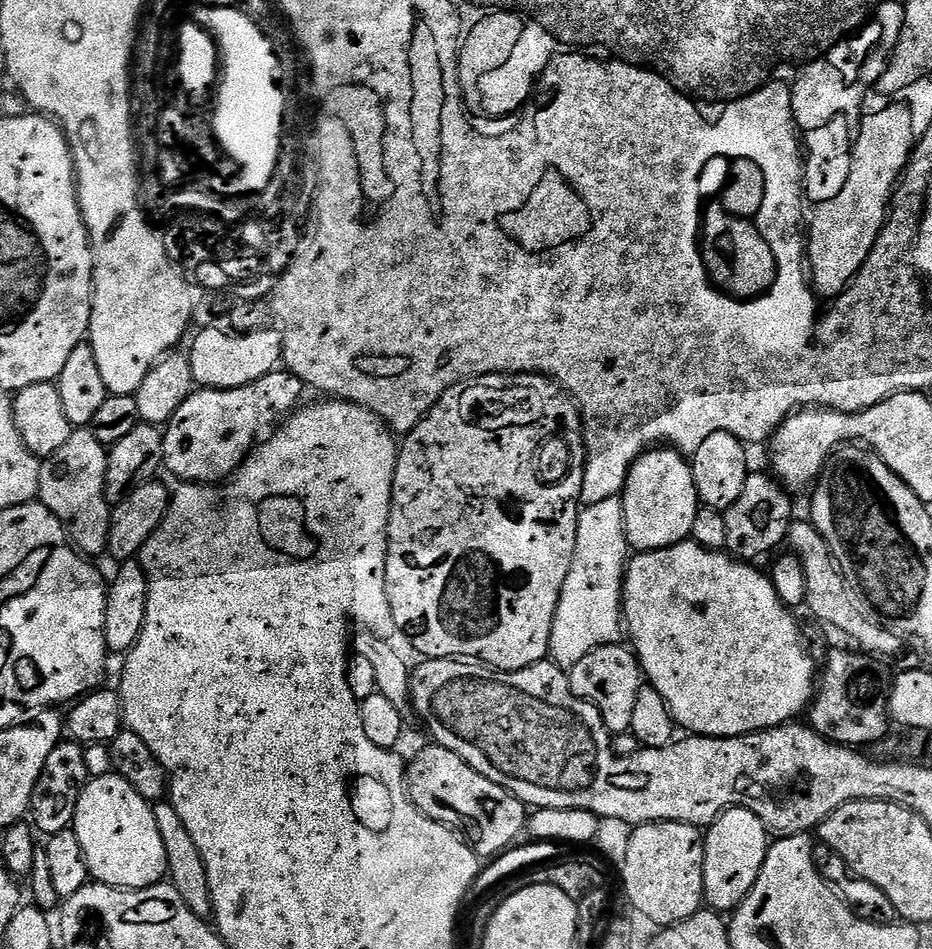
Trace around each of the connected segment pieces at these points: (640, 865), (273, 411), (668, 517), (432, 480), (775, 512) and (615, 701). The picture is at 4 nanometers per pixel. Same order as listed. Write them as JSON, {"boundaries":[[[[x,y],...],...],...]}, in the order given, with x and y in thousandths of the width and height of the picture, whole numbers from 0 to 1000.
{"boundaries":[[[[709,866],[689,868],[677,874],[674,890],[668,890],[670,940],[674,948],[704,976],[726,974],[752,960],[755,947],[755,881],[746,868]]],[[[297,390],[254,409],[211,408],[200,424],[181,440],[176,457],[176,493],[190,502],[190,507],[204,510],[235,511],[253,501],[262,484],[304,444],[323,429],[328,406],[311,391]]],[[[708,470],[686,481],[674,497],[674,507],[667,519],[670,549],[675,574],[682,582],[701,582],[707,577],[718,577],[739,568],[742,564],[747,538],[753,534],[751,522],[745,512],[742,490],[731,477],[717,470]]],[[[544,392],[543,394],[526,394],[525,396],[509,396],[505,400],[498,400],[489,405],[459,433],[453,445],[437,456],[438,459],[428,469],[425,478],[425,494],[423,495],[423,508],[421,509],[421,536],[416,547],[416,587],[414,588],[414,626],[418,630],[418,643],[421,644],[422,659],[438,669],[438,674],[452,688],[452,692],[460,695],[483,695],[497,693],[503,698],[514,698],[525,704],[531,704],[533,708],[555,708],[575,700],[578,695],[588,691],[590,681],[590,668],[594,660],[594,647],[599,643],[599,634],[603,626],[603,617],[607,613],[607,605],[612,605],[612,592],[616,588],[618,568],[620,567],[620,546],[624,538],[622,522],[624,521],[624,504],[627,503],[627,448],[622,431],[617,421],[589,397],[570,392]]],[[[804,496],[800,512],[796,512],[796,521],[792,521],[792,529],[776,536],[780,581],[795,592],[811,592],[814,586],[820,586],[823,582],[832,583],[832,577],[844,570],[845,558],[852,551],[851,524],[832,501],[821,497]]],[[[663,678],[633,685],[633,689],[629,689],[629,693],[624,693],[624,698],[620,698],[620,702],[616,702],[609,708],[609,718],[616,732],[633,740],[633,744],[642,748],[653,772],[675,770],[685,727],[689,723],[687,697],[683,695],[682,688],[677,682]]]]}

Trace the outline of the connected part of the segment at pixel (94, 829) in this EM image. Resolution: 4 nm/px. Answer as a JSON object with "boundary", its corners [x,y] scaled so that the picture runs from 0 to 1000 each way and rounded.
{"boundary":[[[127,817],[95,821],[88,841],[84,841],[76,876],[88,891],[95,924],[102,930],[141,938],[160,936],[180,923],[178,891],[174,891],[163,854],[164,848]]]}

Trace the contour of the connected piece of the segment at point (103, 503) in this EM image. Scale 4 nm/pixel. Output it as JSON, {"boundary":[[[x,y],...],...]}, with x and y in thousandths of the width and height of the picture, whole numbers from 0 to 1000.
{"boundary":[[[83,450],[58,478],[46,482],[43,490],[42,530],[48,531],[64,547],[83,579],[91,587],[112,586],[120,535],[114,525],[116,472],[102,460],[98,450]]]}

